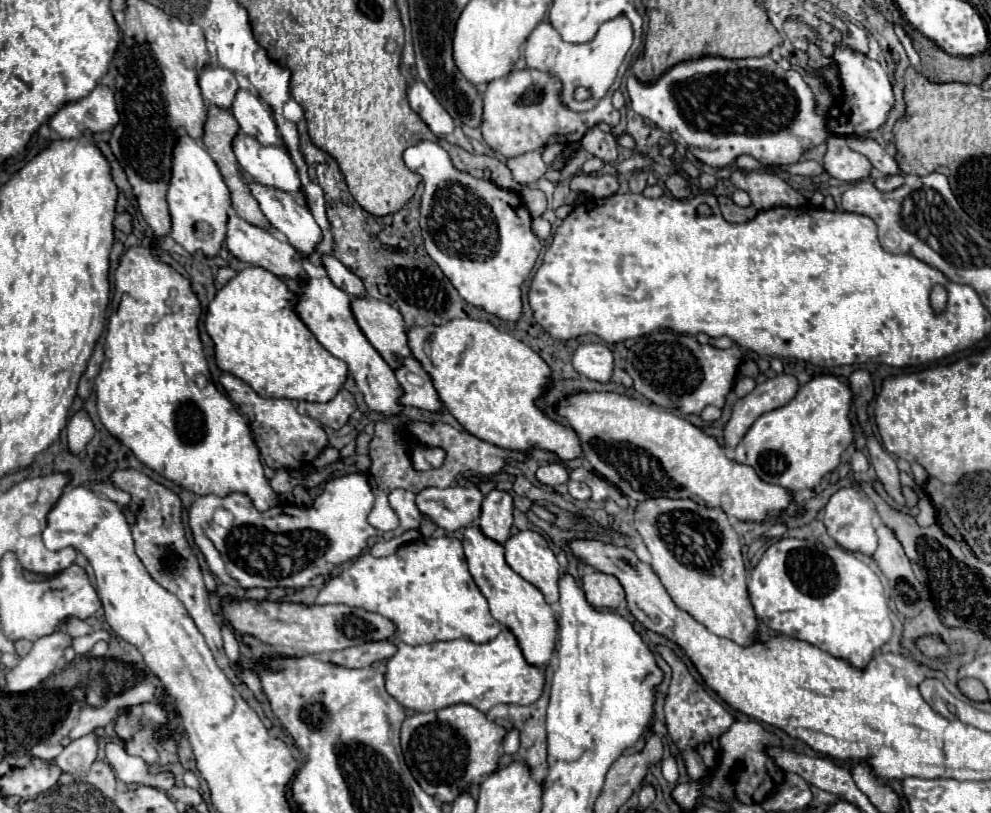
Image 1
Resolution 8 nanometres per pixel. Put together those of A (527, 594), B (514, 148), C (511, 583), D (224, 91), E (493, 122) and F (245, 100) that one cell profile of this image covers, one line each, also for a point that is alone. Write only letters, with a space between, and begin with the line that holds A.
A C
B E
D
F

